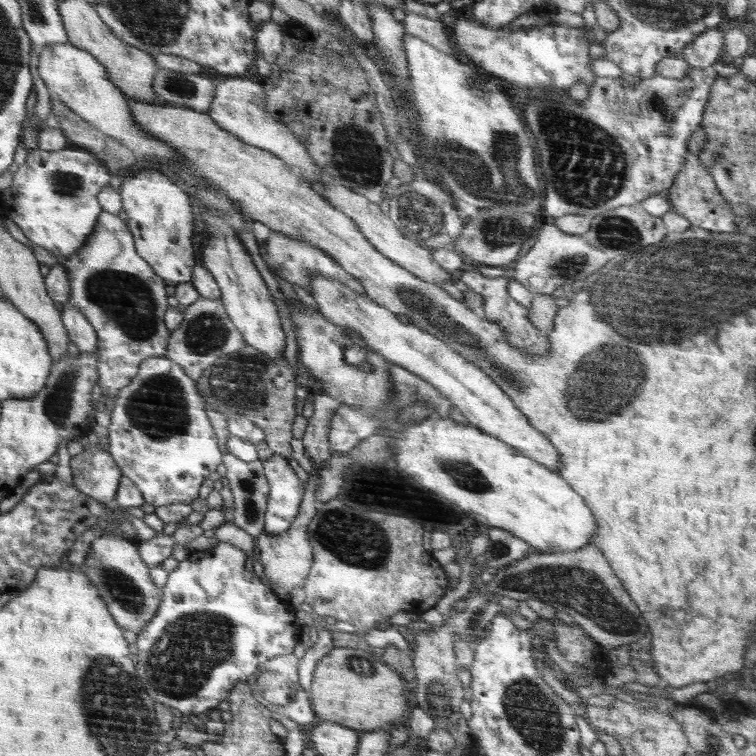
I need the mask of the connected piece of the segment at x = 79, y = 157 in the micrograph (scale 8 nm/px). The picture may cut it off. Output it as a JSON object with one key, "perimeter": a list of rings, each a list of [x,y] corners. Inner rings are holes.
{"perimeter":[[[80,146],[78,148],[73,147],[57,150],[56,152],[48,152],[47,150],[36,147],[33,151],[28,153],[24,164],[16,166],[13,169],[12,180],[12,185],[5,190],[5,205],[7,208],[6,211],[3,212],[3,219],[10,219],[17,224],[18,227],[20,227],[20,230],[29,237],[29,240],[32,241],[33,244],[40,245],[47,251],[52,251],[52,254],[57,258],[65,259],[71,257],[74,253],[77,253],[82,246],[86,245],[86,242],[89,241],[89,238],[92,236],[93,230],[96,228],[97,222],[100,220],[100,216],[103,213],[98,194],[100,194],[102,189],[110,188],[110,182],[114,182],[114,169],[110,170],[110,167],[106,166],[105,162],[102,162],[102,159],[98,158],[98,155],[94,156],[93,152],[84,150]]]}

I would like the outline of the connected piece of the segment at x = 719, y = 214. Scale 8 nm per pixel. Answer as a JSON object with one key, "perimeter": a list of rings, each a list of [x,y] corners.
{"perimeter":[[[690,152],[685,158],[684,168],[677,174],[669,193],[672,211],[684,216],[693,226],[718,233],[740,233],[735,222],[739,217],[734,215],[728,199],[721,194],[713,175],[698,160],[696,154]]]}

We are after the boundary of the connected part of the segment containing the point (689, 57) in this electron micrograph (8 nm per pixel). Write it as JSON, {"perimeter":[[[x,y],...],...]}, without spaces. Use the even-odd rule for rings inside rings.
{"perimeter":[[[717,28],[701,32],[679,54],[694,68],[711,67],[721,58],[724,48],[725,33]]]}

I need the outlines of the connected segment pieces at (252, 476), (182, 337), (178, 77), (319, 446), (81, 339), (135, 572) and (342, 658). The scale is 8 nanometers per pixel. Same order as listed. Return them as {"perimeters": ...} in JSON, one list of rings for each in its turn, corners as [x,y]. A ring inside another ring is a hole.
{"perimeters":[[[[227,452],[223,463],[227,468],[228,486],[234,495],[233,523],[246,534],[253,536],[256,544],[256,538],[265,527],[265,512],[269,498],[269,484],[263,462],[244,462]]],[[[200,297],[198,301],[182,308],[181,311],[181,325],[169,333],[168,352],[165,357],[183,366],[185,373],[193,379],[197,387],[204,369],[214,366],[225,356],[239,352],[240,348],[245,348],[247,344],[219,299]]],[[[158,66],[154,91],[166,104],[206,112],[213,104],[217,85],[200,75],[184,74]]],[[[322,389],[315,391],[313,402],[313,415],[307,421],[307,427],[303,434],[302,442],[305,454],[308,454],[314,464],[320,468],[332,460],[329,430],[335,413],[341,408],[342,403]]],[[[69,300],[63,303],[63,319],[80,352],[97,351],[97,334],[88,319]]],[[[104,534],[91,543],[82,565],[84,574],[94,583],[118,626],[137,635],[156,616],[162,601],[162,590],[152,582],[148,565],[138,556],[138,549],[130,541],[120,540],[116,534]]],[[[334,648],[318,660],[311,682],[311,706],[321,721],[370,732],[398,720],[406,710],[404,684],[398,671],[366,648]]]]}

